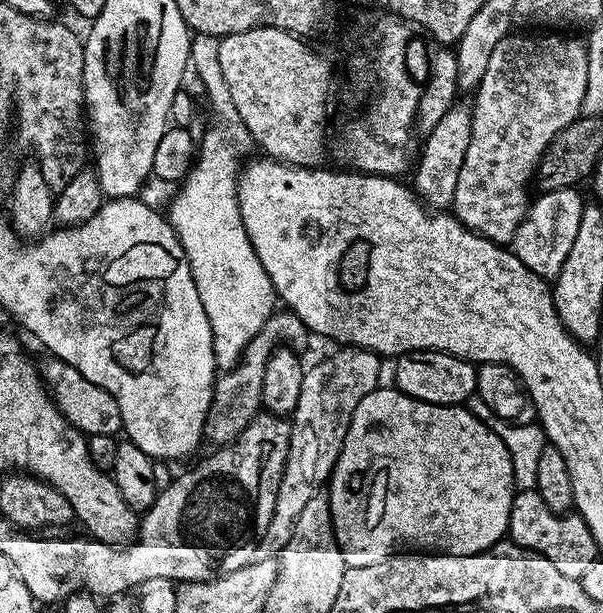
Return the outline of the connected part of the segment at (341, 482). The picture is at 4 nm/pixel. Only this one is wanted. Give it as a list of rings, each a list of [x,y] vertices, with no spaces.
[[[383,385],[368,393],[361,401],[361,405],[357,405],[351,418],[349,433],[345,437],[345,445],[331,471],[326,497],[331,502],[331,524],[335,530],[335,540],[343,554],[343,561],[348,567],[360,567],[377,565],[377,561],[385,561],[400,549],[436,555],[476,555],[482,551],[488,551],[495,543],[504,542],[509,525],[509,513],[516,492],[513,461],[509,449],[505,449],[501,437],[497,437],[497,433],[490,431],[470,409],[463,405],[417,401],[394,386]]]

